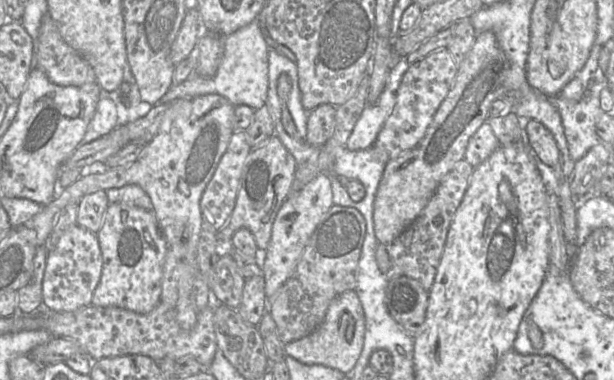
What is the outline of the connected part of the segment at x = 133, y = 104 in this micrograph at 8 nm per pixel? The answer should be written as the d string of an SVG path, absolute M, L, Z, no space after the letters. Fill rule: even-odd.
M126 67L120 87L122 87L120 92L113 91L115 95L111 94L110 96L117 105L117 125L126 125L144 117L152 106L142 101L135 78L129 67ZM123 93L126 93L126 99L121 97Z

